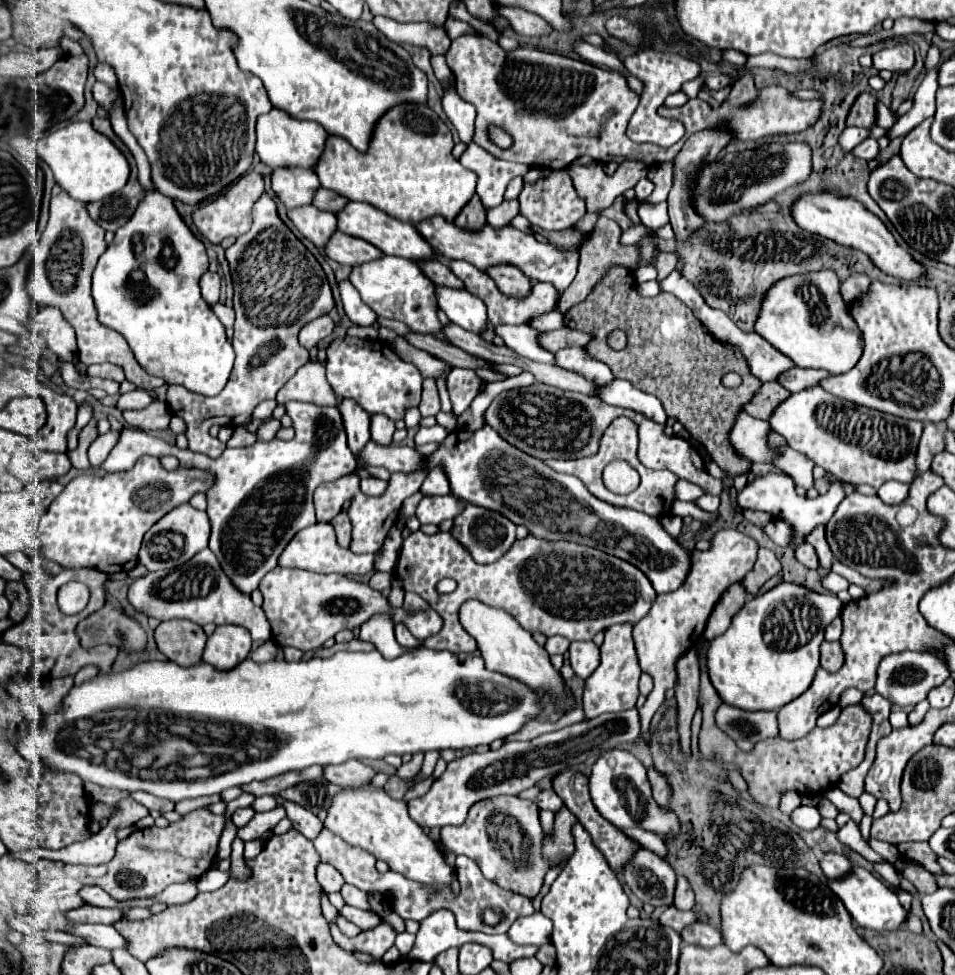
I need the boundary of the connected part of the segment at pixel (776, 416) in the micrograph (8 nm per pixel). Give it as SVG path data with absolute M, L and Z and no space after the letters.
M809 386L783 400L773 410L769 424L793 450L803 452L825 472L835 474L843 482L879 488L887 480L911 484L917 476L915 456L923 432L923 422L919 420L907 420L865 406L855 406L823 392L819 386Z

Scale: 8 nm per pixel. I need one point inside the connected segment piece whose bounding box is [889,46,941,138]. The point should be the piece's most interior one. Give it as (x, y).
(924, 107)

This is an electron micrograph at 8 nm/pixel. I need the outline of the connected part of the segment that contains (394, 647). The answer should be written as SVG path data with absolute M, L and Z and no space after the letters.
M377 614L369 622L365 622L361 626L361 636L359 638L363 642L371 642L375 646L375 650L379 654L383 654L383 658L387 658L387 660L391 660L391 658L407 652L395 640L393 622L391 622L391 618L387 614Z

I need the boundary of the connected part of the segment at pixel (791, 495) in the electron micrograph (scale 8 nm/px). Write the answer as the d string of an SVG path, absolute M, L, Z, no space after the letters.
M767 472L763 476L757 476L755 480L747 482L747 486L737 494L737 502L741 508L763 510L773 518L781 518L789 522L797 532L797 538L791 542L791 548L803 544L803 536L809 534L817 524L825 524L833 516L835 508L843 498L845 498L843 490L839 490L839 486L831 486L825 496L817 496L817 500L809 500L795 492L795 482L787 474L777 474L777 472Z

